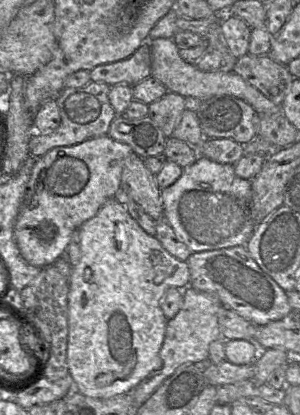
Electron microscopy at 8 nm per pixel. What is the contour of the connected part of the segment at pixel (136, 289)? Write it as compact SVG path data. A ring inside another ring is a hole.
M115 198L106 201L95 216L84 222L78 228L78 234L81 256L79 262L71 268L71 273L68 277L67 367L73 381L74 390L77 390L88 397L108 399L128 393L159 367L159 353L164 341L166 324L168 321L163 314L161 303L169 288L173 287L184 290L190 285L190 272L185 261L180 261L168 253L157 238L148 235L130 216L126 208Z

